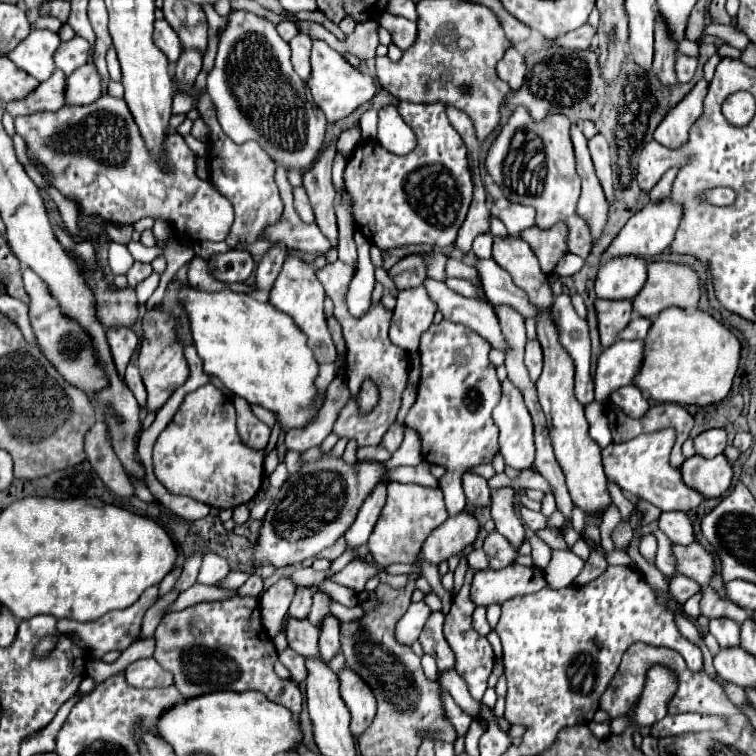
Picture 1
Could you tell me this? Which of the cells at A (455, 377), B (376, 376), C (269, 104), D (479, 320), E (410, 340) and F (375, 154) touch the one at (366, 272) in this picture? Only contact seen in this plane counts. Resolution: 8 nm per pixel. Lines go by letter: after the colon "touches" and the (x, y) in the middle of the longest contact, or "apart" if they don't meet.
A: apart
B: touches (346, 298)
C: apart
D: apart
E: apart
F: touches (364, 236)

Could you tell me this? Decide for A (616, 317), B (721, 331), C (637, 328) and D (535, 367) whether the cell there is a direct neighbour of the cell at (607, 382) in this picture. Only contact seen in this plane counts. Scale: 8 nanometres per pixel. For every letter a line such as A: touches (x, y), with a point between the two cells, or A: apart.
A: touches (610, 345)
B: touches (641, 364)
C: touches (630, 340)
D: apart

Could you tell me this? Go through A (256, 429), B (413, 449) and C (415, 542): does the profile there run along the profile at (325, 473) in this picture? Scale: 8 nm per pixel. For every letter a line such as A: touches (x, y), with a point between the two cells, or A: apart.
A: apart
B: touches (401, 465)
C: touches (413, 483)

